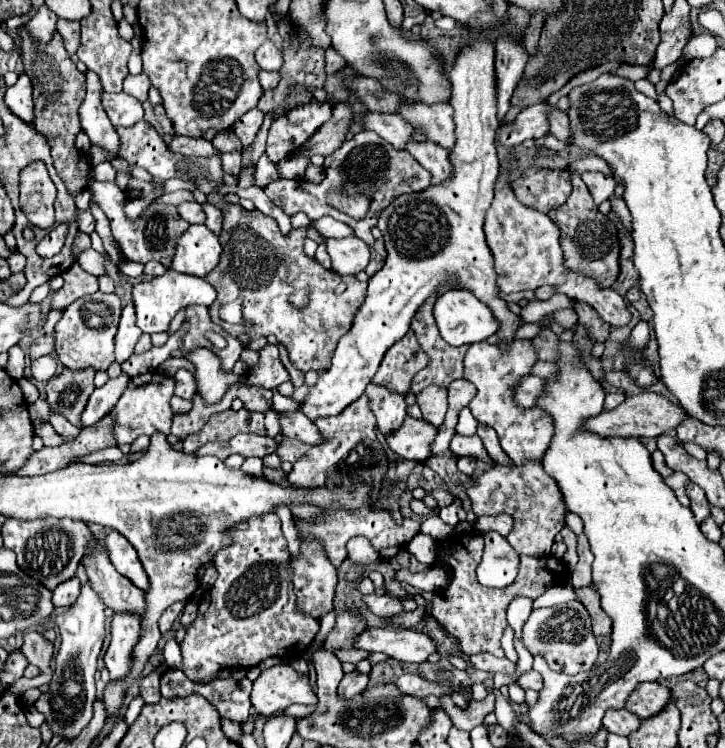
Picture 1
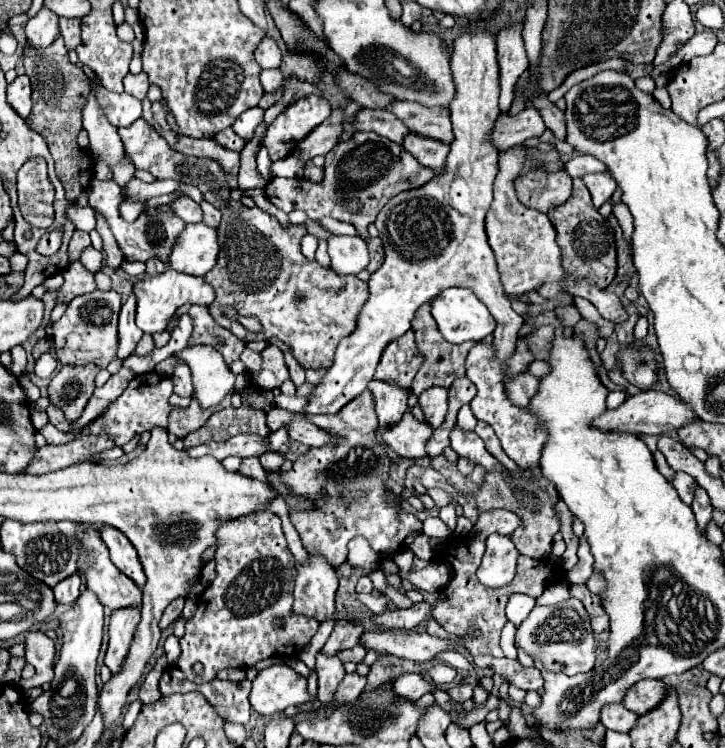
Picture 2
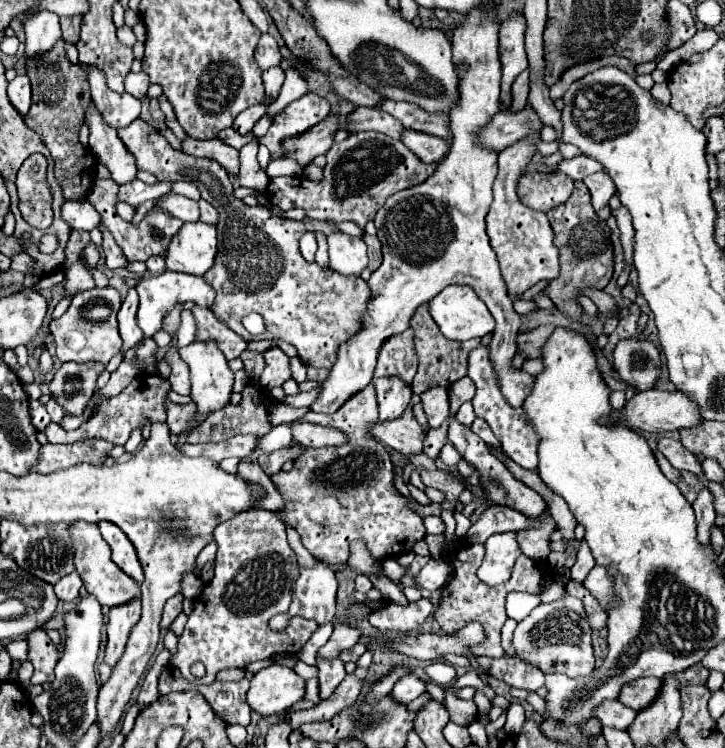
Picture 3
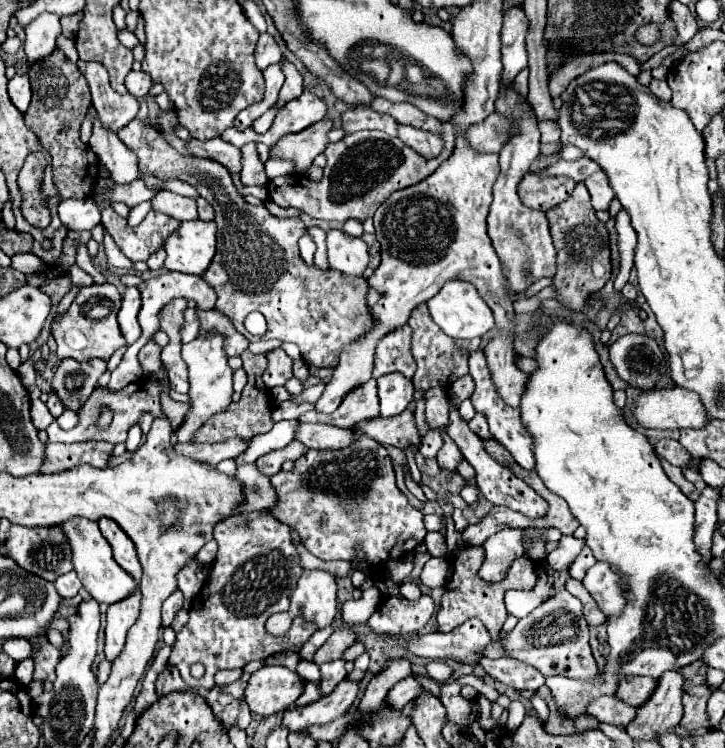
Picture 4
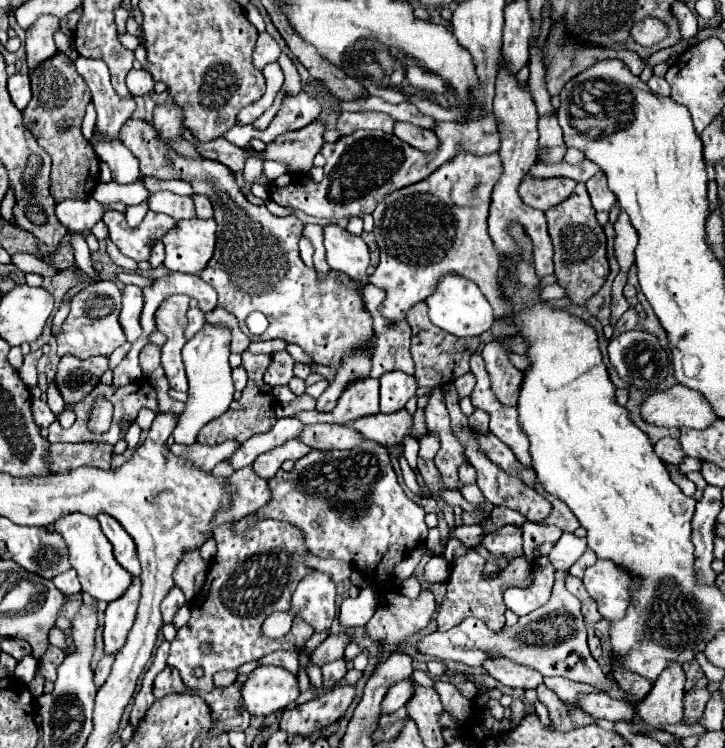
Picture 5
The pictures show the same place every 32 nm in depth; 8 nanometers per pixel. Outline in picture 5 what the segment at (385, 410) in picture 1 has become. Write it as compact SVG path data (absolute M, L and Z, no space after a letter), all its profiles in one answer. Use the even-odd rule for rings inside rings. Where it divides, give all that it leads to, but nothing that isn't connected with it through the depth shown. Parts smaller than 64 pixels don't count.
M388 372L378 378L380 382L380 412L394 414L406 406L416 394L416 378L404 372Z

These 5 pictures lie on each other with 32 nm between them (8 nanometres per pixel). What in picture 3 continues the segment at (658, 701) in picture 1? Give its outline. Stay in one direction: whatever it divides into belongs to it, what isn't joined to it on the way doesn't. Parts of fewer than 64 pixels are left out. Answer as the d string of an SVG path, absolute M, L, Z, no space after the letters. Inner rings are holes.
M640 678L632 684L626 684L620 692L620 702L632 710L642 710L646 704L654 702L654 696L658 696L658 688L662 688L662 680L658 678Z

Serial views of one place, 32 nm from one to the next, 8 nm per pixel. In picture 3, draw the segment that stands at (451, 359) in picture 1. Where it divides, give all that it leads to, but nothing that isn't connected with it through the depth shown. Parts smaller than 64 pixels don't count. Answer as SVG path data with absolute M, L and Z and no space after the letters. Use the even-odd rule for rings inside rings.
M422 304L422 308L418 308L414 312L410 326L414 330L414 344L416 344L416 352L418 352L418 358L420 358L420 366L418 366L418 372L416 372L414 382L412 382L414 394L422 394L426 388L432 388L432 386L448 388L452 382L466 376L466 370L468 370L466 368L466 358L470 354L470 348L480 344L480 340L450 342L448 338L444 338L442 332L438 330L438 326L434 324L430 312L428 312L428 304Z

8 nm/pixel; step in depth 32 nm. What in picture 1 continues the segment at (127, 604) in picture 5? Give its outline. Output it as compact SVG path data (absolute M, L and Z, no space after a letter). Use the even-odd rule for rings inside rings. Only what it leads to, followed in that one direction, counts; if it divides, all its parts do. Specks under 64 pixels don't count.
M114 614L112 620L112 640L104 654L106 668L110 672L110 682L124 680L130 674L134 644L140 640L140 620L132 614Z

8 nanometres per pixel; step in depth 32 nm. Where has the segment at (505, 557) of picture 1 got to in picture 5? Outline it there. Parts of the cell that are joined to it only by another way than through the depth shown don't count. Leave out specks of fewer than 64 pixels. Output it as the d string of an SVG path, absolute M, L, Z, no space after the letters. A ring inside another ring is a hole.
M504 526L504 528L488 534L482 542L482 546L490 552L490 557L486 560L483 570L484 576L489 576L502 569L498 565L498 558L501 555L508 557L522 556L522 545L522 528L518 528L518 526Z

